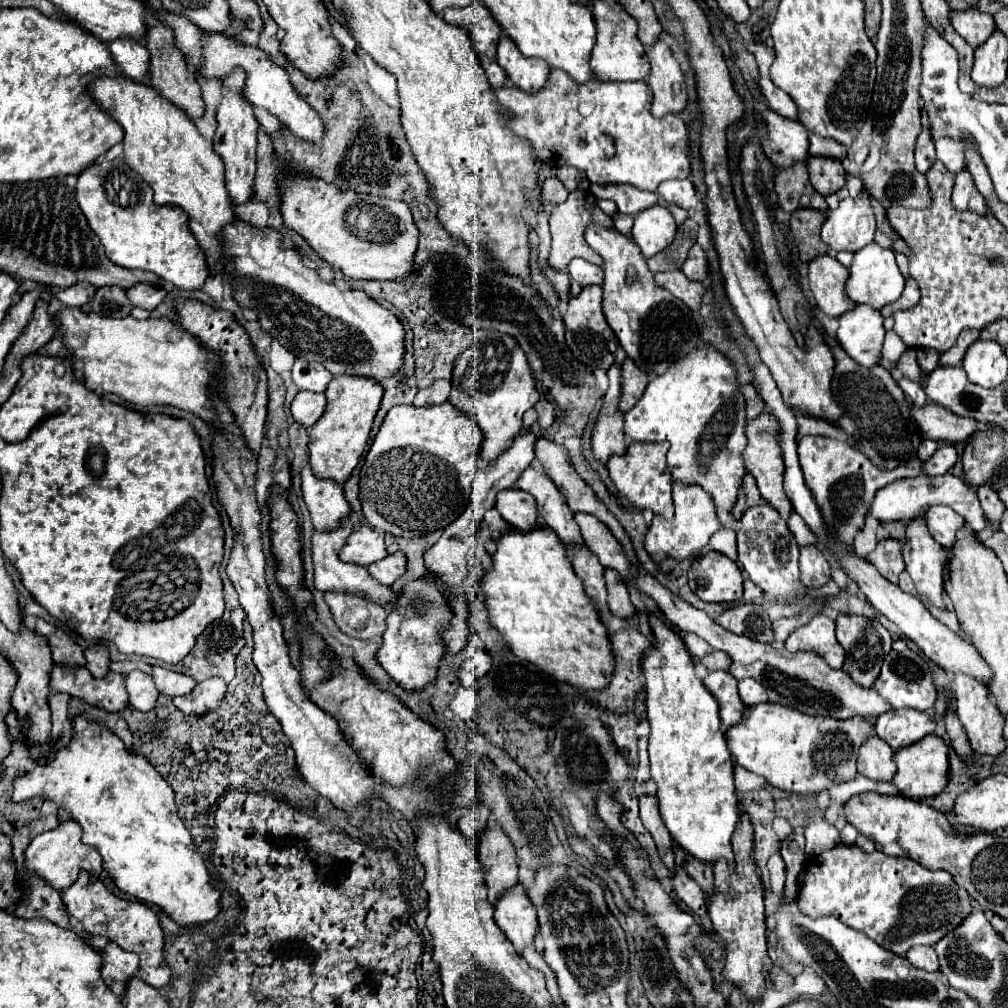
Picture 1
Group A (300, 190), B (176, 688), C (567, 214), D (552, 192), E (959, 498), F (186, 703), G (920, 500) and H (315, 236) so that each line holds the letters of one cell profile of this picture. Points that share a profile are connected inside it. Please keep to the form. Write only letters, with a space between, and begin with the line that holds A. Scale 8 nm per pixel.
A H
B
C
D
E G
F

